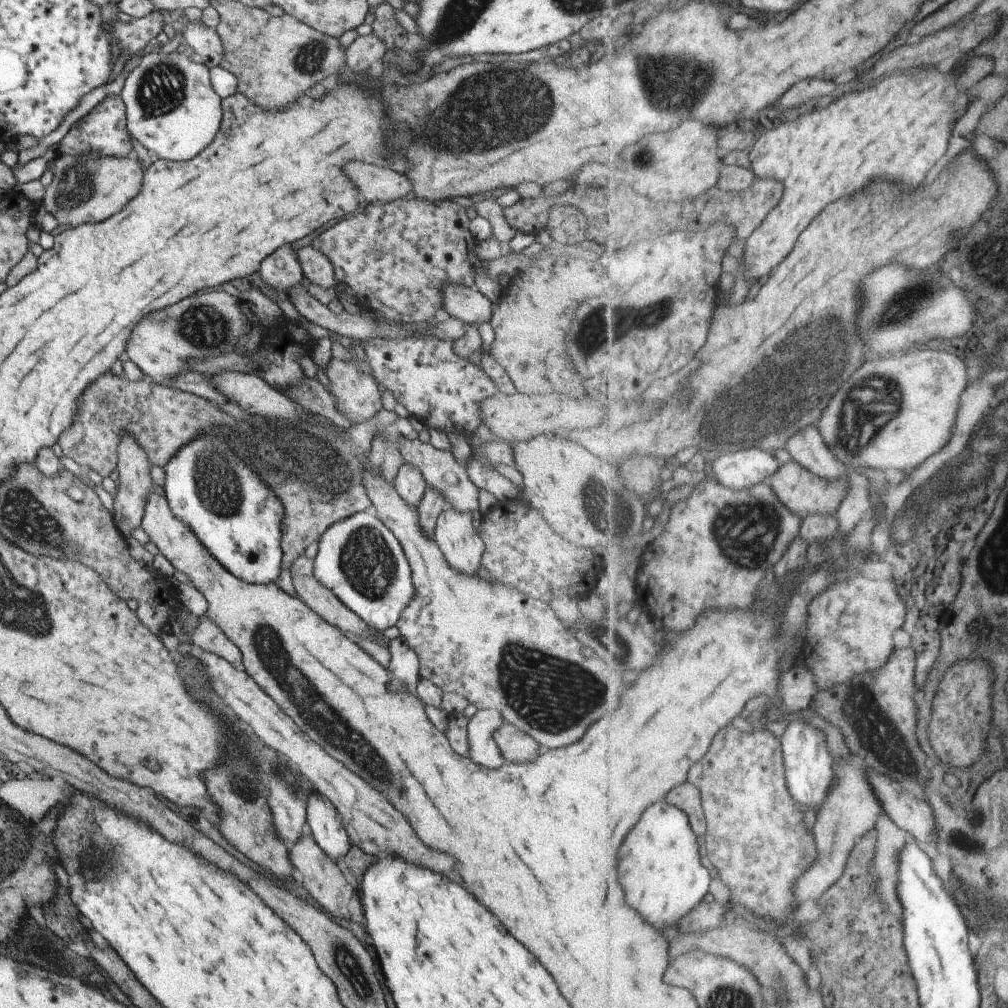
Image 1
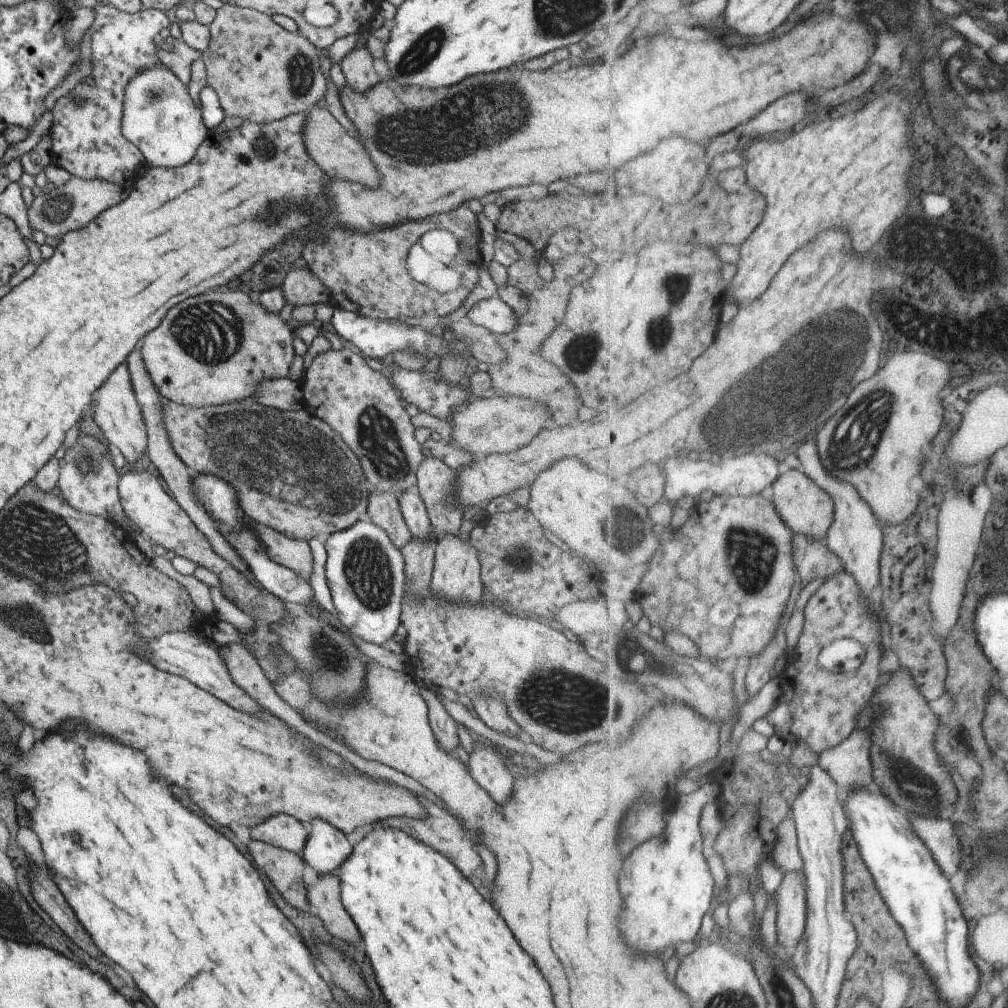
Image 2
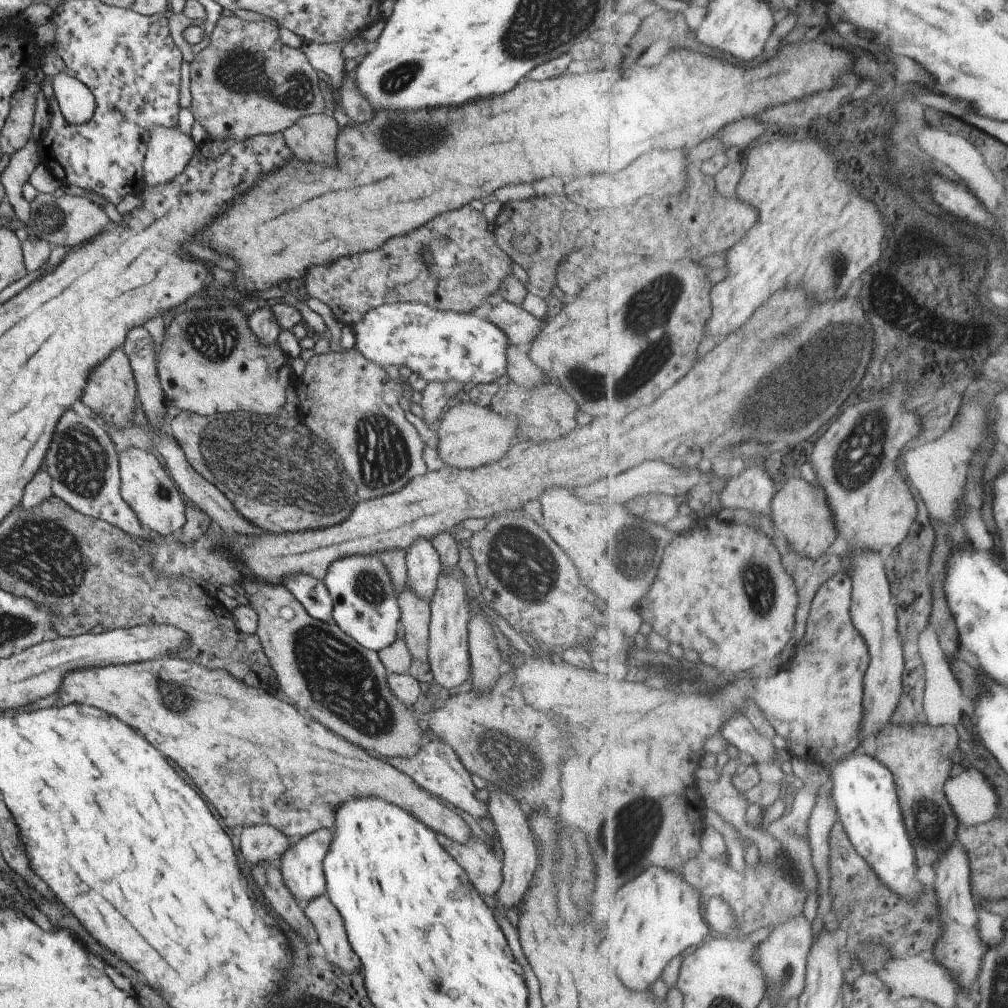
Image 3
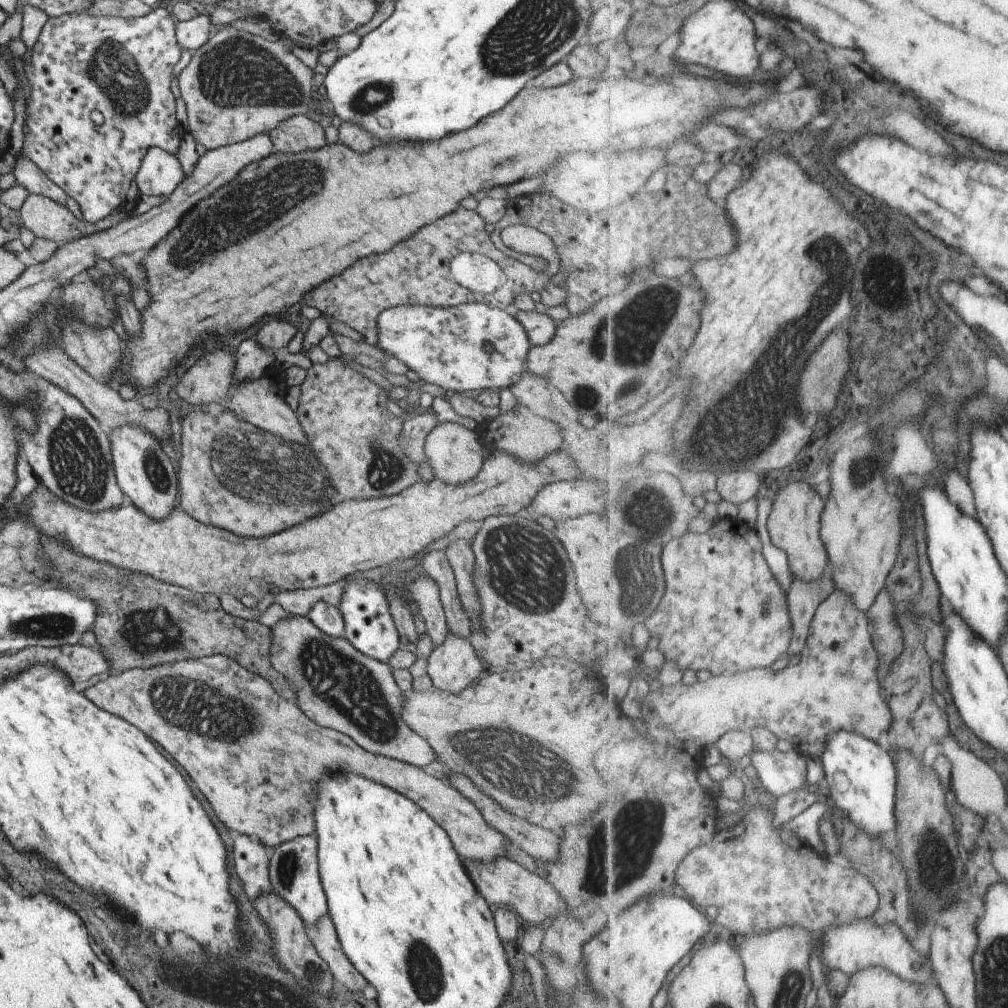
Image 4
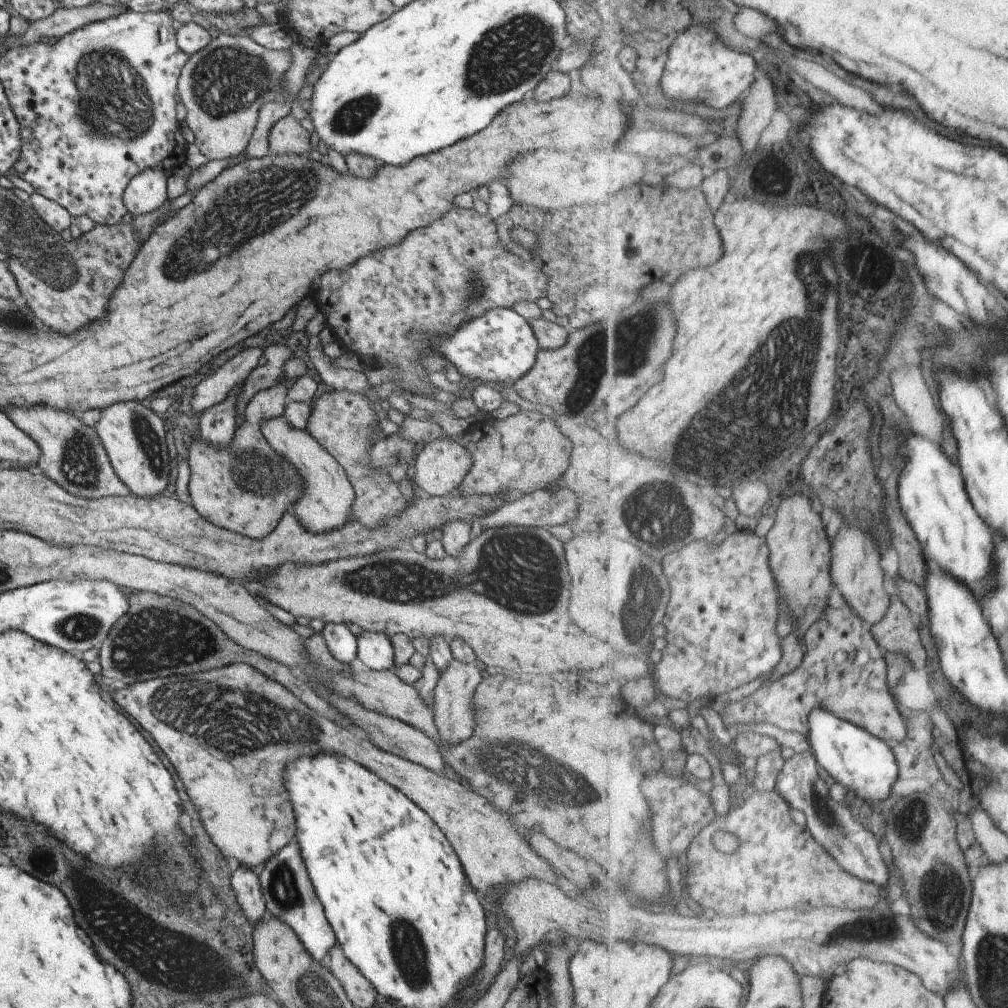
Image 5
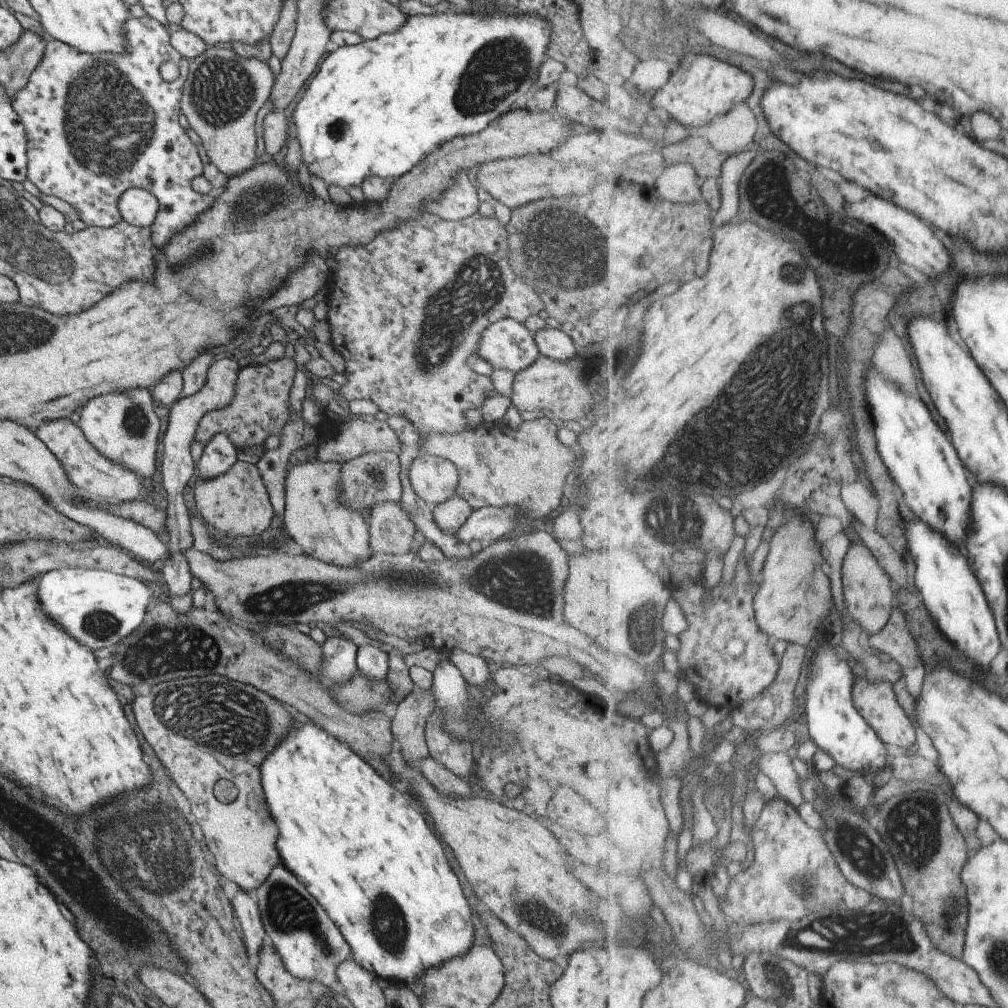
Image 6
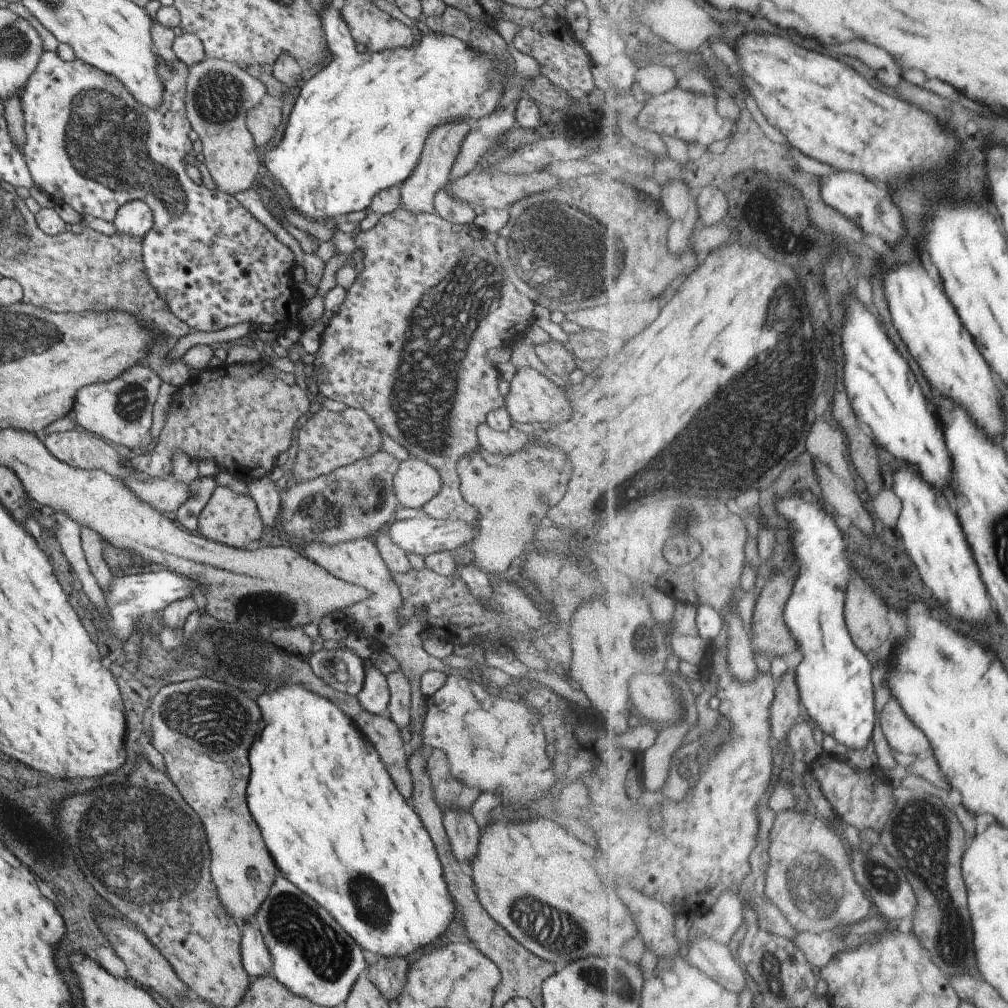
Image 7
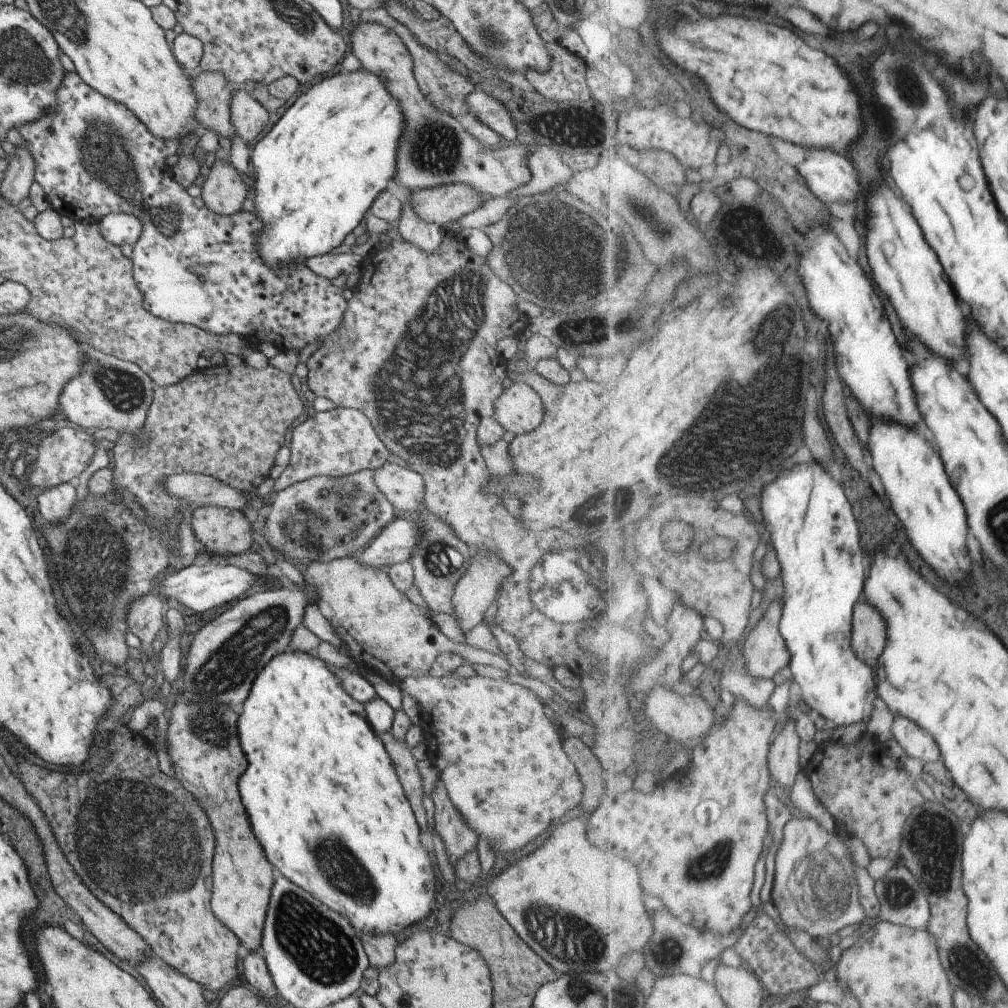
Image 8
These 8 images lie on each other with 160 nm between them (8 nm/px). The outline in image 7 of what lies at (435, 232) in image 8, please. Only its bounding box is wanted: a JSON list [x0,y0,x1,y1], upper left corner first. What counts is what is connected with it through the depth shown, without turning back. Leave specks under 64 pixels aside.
[398,121,469,213]

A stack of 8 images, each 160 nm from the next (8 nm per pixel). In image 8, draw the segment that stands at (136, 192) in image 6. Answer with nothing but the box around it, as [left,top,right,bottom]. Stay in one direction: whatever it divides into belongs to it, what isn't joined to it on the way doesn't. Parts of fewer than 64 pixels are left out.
[97,212,142,247]

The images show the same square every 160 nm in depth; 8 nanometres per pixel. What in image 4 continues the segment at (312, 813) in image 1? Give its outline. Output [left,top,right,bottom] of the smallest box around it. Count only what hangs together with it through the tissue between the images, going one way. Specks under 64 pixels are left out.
[268,835,328,932]

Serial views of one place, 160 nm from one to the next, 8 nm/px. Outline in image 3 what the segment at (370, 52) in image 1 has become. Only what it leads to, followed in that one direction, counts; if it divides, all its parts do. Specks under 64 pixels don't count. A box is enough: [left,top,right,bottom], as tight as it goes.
[338,72,372,124]

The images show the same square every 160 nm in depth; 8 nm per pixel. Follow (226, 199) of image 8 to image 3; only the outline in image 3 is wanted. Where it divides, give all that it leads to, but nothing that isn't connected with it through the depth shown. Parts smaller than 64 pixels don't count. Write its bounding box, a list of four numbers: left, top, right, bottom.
[188,13,323,141]

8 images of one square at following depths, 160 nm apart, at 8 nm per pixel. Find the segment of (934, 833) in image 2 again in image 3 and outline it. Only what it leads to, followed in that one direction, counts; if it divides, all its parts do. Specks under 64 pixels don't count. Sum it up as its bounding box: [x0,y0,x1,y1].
[933,841,985,986]

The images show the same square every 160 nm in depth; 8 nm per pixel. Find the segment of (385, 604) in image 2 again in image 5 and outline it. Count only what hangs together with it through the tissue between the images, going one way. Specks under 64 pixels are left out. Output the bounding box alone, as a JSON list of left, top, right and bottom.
[355,631,394,671]

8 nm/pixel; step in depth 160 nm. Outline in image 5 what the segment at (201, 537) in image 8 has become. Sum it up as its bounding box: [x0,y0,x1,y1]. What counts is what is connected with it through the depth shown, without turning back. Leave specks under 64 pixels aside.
[188,357,305,539]

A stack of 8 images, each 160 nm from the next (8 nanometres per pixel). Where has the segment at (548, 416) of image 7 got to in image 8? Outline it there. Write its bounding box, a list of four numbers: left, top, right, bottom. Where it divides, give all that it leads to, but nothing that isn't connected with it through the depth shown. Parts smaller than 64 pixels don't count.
[493,381,544,435]

